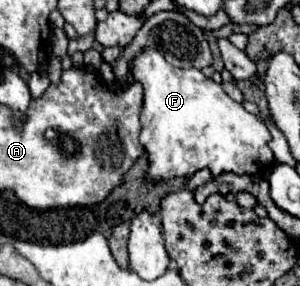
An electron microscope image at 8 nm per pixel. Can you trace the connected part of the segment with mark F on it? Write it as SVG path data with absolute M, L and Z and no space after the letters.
M144 50L140 56L136 56L130 62L130 70L134 74L134 80L138 80L144 86L144 106L140 114L142 132L140 142L148 150L150 166L148 166L148 178L150 180L168 180L176 176L192 176L196 170L210 168L214 176L222 172L234 172L234 174L256 174L258 170L272 166L276 162L268 142L272 140L272 134L266 126L266 122L258 114L250 114L242 102L232 100L218 82L212 78L206 78L198 68L176 68L170 62L164 60L164 56L156 50Z

